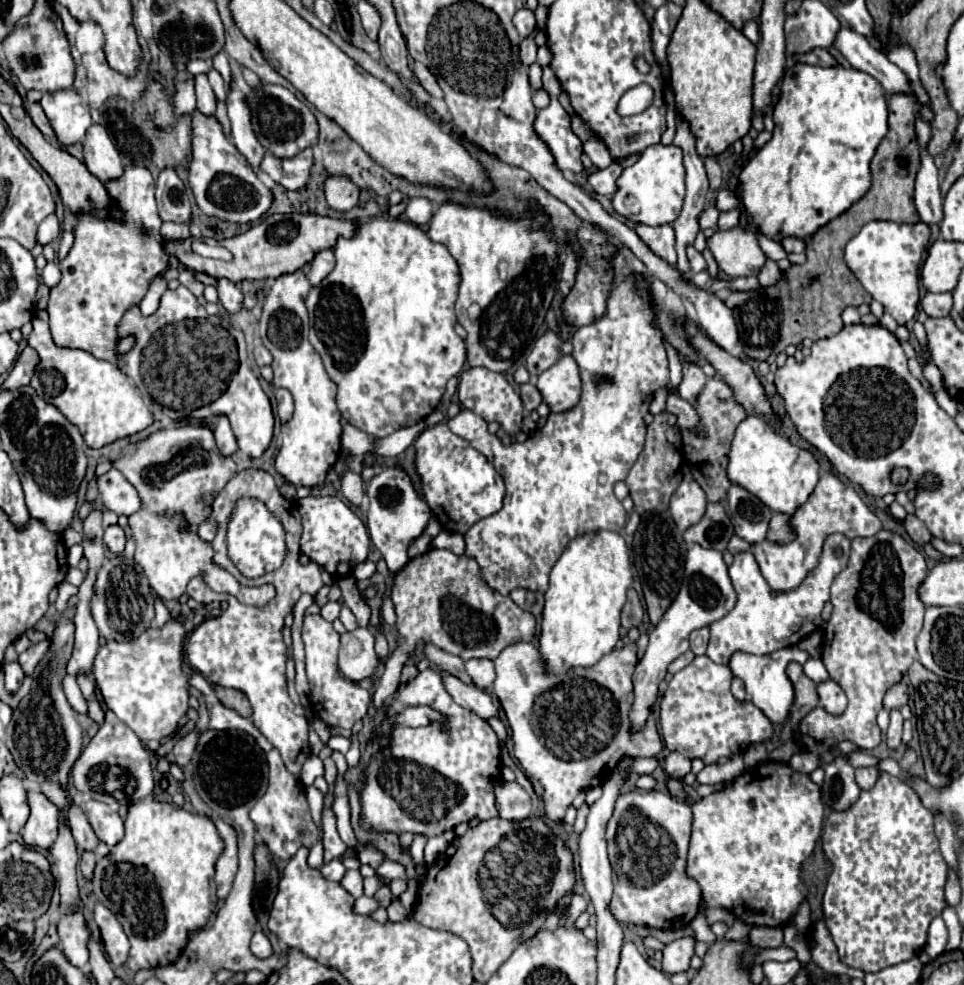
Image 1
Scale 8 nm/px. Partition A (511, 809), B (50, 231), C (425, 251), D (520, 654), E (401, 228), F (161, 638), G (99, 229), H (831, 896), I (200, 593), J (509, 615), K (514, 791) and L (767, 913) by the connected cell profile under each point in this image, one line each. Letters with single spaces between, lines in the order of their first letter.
A K
B
C E
D
F
G
H
I
J
L

